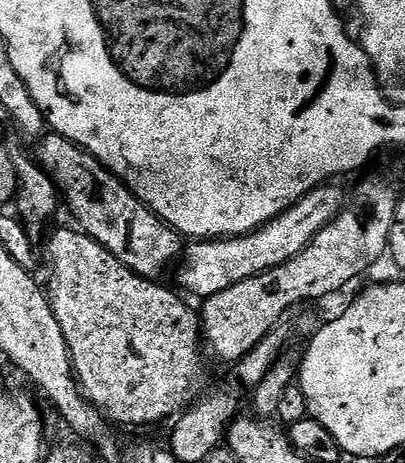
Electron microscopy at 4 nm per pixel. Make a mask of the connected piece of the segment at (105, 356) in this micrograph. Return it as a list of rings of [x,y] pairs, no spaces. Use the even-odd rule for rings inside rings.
[[[74,229],[51,232],[50,242],[48,237],[45,245],[50,256],[50,306],[56,315],[56,323],[60,323],[60,331],[64,331],[82,393],[114,423],[150,425],[168,417],[181,416],[207,388],[199,314],[195,310],[193,313],[172,290],[158,285],[162,283],[137,277],[104,246]]]

